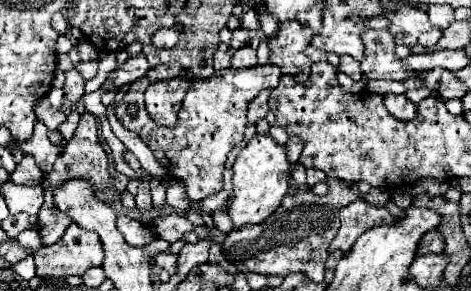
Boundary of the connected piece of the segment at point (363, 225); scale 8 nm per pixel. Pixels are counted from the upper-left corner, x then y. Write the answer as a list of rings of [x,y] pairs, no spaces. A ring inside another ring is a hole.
[[[354,200],[352,204],[348,204],[346,208],[340,210],[340,220],[342,220],[342,226],[340,226],[334,242],[330,244],[330,252],[334,252],[334,250],[348,252],[362,232],[366,232],[372,226],[382,224],[382,222],[394,222],[396,218],[386,208],[372,206],[364,200]]]

